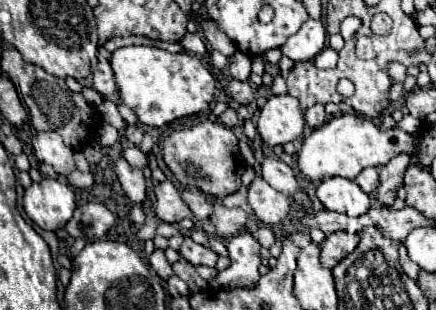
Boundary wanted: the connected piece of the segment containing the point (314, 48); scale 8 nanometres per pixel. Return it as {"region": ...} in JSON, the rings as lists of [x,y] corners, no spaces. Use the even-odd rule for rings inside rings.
{"region":[[[309,19],[301,25],[301,29],[287,39],[281,47],[283,55],[291,61],[313,61],[325,47],[325,27],[321,21]]]}

